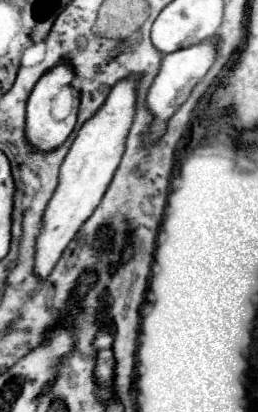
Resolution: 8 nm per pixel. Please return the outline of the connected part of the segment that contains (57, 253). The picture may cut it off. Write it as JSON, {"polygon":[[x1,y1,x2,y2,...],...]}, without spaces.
{"polygon":[[129,74,127,78,119,80,111,92,107,94,105,104,97,110,93,118,89,118,69,154,65,156,65,162,61,164,61,174,59,174,59,186,47,204,47,210,43,214,43,228,37,238,37,254,35,254,35,272,41,278,47,278,51,274,53,266,61,258,63,250,67,244,75,238,83,222,93,214,93,210,99,206,119,162,125,152,125,138,129,134,129,128,135,118,135,102,137,102,137,86,139,86,141,76,139,74]]}

